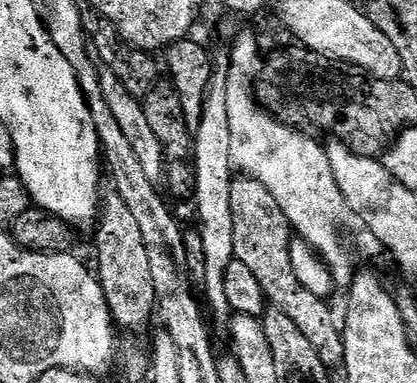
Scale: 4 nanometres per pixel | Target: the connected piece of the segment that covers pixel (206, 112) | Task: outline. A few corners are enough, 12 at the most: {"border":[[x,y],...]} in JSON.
{"border":[[211,84],[192,164],[206,301],[229,326],[224,279],[234,261],[232,130]]}

